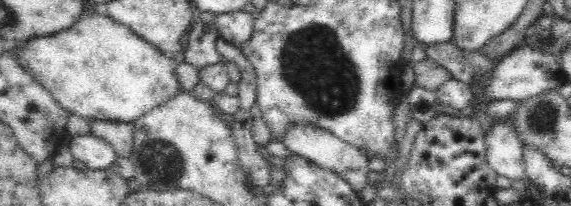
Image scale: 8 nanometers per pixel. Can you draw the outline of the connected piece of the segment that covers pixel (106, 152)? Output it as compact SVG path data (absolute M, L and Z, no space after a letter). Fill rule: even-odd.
M92 134L68 137L66 144L75 163L84 163L90 170L106 170L116 160L117 154L112 146Z

